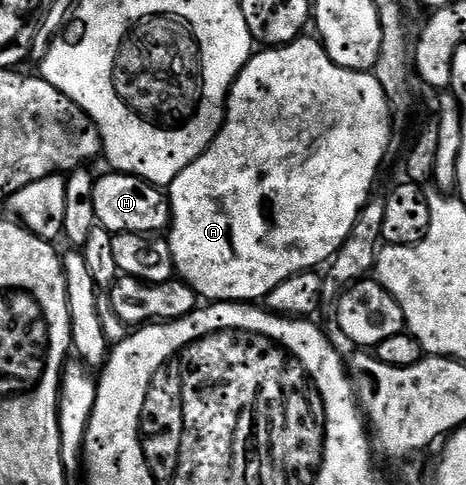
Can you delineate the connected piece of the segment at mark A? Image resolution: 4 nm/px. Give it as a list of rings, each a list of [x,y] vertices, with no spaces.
[[[302,35],[300,40],[292,40],[290,44],[269,46],[261,50],[265,52],[258,51],[250,56],[231,86],[228,100],[225,101],[225,120],[221,123],[219,134],[211,142],[208,150],[195,162],[191,162],[191,166],[187,166],[187,170],[183,170],[183,174],[176,176],[172,184],[168,185],[171,219],[167,239],[171,246],[173,266],[176,275],[192,286],[202,301],[261,302],[267,294],[271,294],[271,290],[275,290],[275,286],[279,286],[279,282],[287,282],[287,278],[295,274],[328,265],[347,242],[359,214],[374,195],[373,183],[376,182],[377,171],[389,152],[389,139],[393,136],[393,128],[395,129],[395,117],[393,109],[389,107],[387,94],[373,72],[347,70],[331,62],[320,39],[310,36]]]

